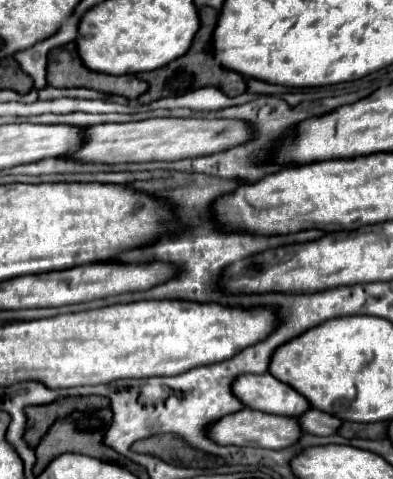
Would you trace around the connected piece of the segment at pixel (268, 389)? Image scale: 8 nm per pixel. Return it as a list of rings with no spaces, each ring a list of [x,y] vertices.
[[[270,373],[266,375],[240,375],[238,381],[234,381],[234,395],[242,399],[242,403],[250,409],[276,409],[278,415],[284,417],[298,417],[302,413],[286,413],[286,409],[310,409],[308,401],[288,387],[286,383],[278,381]]]

